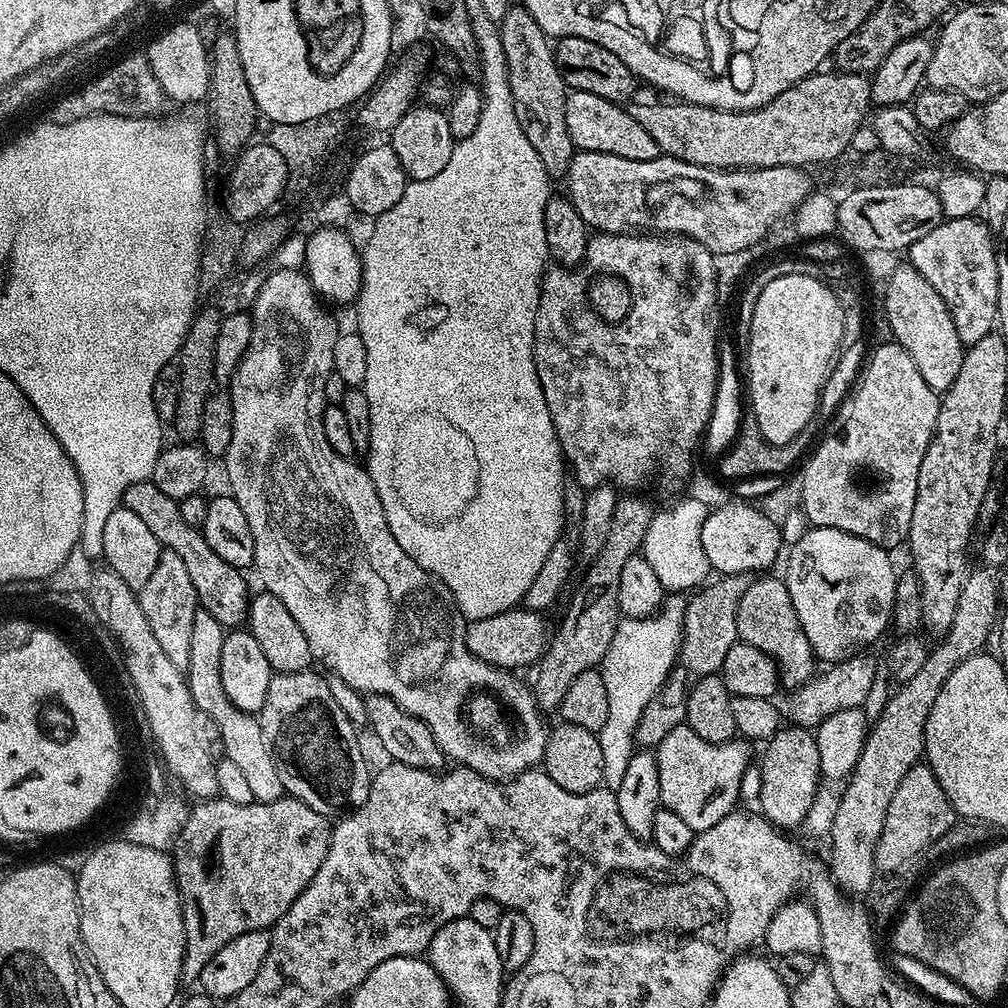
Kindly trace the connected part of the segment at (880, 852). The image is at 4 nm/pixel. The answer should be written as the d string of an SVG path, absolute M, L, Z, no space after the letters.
M924 762L915 764L906 774L906 778L902 778L898 790L894 790L890 810L886 810L886 822L882 826L882 834L876 847L877 869L884 874L899 873L903 864L910 863L916 855L919 857L924 854L957 819L950 798L946 798L938 778L934 778L932 769Z

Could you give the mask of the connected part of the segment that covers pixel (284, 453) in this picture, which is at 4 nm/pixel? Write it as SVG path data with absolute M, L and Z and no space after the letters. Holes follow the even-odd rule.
M277 267L274 272L265 275L261 288L258 290L257 298L254 299L250 309L252 317L252 333L250 334L250 346L238 366L238 370L230 381L230 395L232 397L232 409L234 410L234 434L230 438L228 452L222 457L222 464L228 471L228 480L232 483L230 495L236 499L238 506L242 506L242 514L246 514L246 522L250 522L250 534L254 534L254 564L260 567L260 580L267 591L274 593L278 598L282 598L286 610L290 610L294 622L306 634L306 642L310 642L312 659L317 665L325 664L328 672L338 674L342 682L354 686L362 694L376 693L378 695L388 695L397 703L398 707L405 710L415 717L424 721L430 728L438 747L445 754L445 757L476 773L482 774L488 780L495 780L497 783L504 783L506 780L513 780L521 773L535 769L543 761L545 750L548 747L548 737L550 730L545 726L545 717L536 705L536 698L531 687L528 688L519 680L519 675L503 668L495 668L494 665L486 663L482 658L478 658L466 646L466 630L468 624L464 615L460 613L460 607L456 605L456 599L450 594L450 590L437 576L432 576L398 542L394 542L394 534L390 534L390 526L386 526L386 514L382 510L382 502L376 493L376 487L371 478L368 477L367 467L360 468L355 463L355 459L340 456L326 442L326 434L322 430L322 414L326 407L324 395L326 394L326 378L330 378L332 373L332 363L334 362L334 342L338 335L336 320L327 312L316 291L312 289L307 275L301 269L286 269ZM476 685L488 685L488 688L499 689L501 696L512 696L512 705L516 711L520 712L520 717L524 720L526 734L522 734L522 742L511 744L506 747L494 746L488 740L482 739L480 734L468 723L466 717L466 705L472 688Z

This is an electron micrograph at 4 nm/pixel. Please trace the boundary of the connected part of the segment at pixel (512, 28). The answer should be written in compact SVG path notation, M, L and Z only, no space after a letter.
M522 6L509 8L498 23L502 50L505 51L506 66L509 70L512 101L516 104L522 134L526 134L530 146L538 150L538 158L542 158L542 166L548 171L549 177L567 177L574 155L570 130L566 128L566 98L570 89L564 83L564 74L556 62L550 37Z

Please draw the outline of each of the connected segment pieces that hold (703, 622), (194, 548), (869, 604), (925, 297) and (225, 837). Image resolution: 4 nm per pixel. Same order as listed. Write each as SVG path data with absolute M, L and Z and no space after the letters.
M739 572L729 576L721 575L716 579L720 580L713 579L705 583L701 587L705 588L693 600L687 601L684 609L684 637L680 643L676 666L657 696L648 703L638 722L636 744L641 749L655 749L656 745L662 742L662 738L670 734L670 730L681 727L687 721L686 706L690 690L701 676L717 675L723 660L726 659L726 653L738 642L738 604L751 586L753 577L749 573Z
M151 480L134 482L134 486L126 486L124 491L123 507L134 510L142 522L158 538L161 549L176 552L186 570L190 574L190 582L194 582L197 605L206 613L218 618L218 622L225 629L232 630L243 625L248 618L248 602L250 591L244 581L245 573L239 568L230 566L223 558L218 558L214 550L210 550L210 542L206 542L201 529L190 526L190 522L182 522L182 510L180 501L170 498L170 494L162 494L158 486L154 486Z
M809 527L796 540L796 545L788 552L788 565L782 579L790 590L790 602L794 602L794 612L802 630L812 646L817 661L835 662L847 656L855 656L867 644L872 644L884 631L889 631L896 593L897 569L892 569L892 560L885 549L871 544L866 538L846 534L833 528Z
M907 262L898 264L893 276L883 285L882 291L884 291L884 312L888 315L888 328L892 331L891 339L900 344L902 350L910 354L910 358L914 358L918 374L926 378L926 386L930 386L938 394L945 393L958 377L966 351L965 344L958 338L958 330L954 330L954 318L950 318L946 302L942 302L938 290L934 290L934 286L930 286L930 282L926 282L926 278L922 278L922 274L918 274L918 270Z
M213 798L193 803L186 818L186 826L182 826L180 837L176 839L174 845L176 887L180 890L180 909L184 911L184 933L186 934L182 974L180 975L181 981L185 985L195 985L199 981L202 966L206 966L206 962L210 962L210 958L214 958L214 954L218 954L218 950L222 950L222 946L226 946L226 942L230 942L238 934L263 932L271 929L272 925L280 921L282 914L286 914L286 910L290 910L290 906L296 901L298 894L302 894L302 890L306 890L310 878L314 878L314 874L318 874L318 866L322 866L322 858L326 858L326 850L330 846L332 837L333 825L330 823L329 817L318 814L318 810L310 810L310 806L306 806L301 800L281 798L265 804L259 802L239 804L236 800L220 799Z

